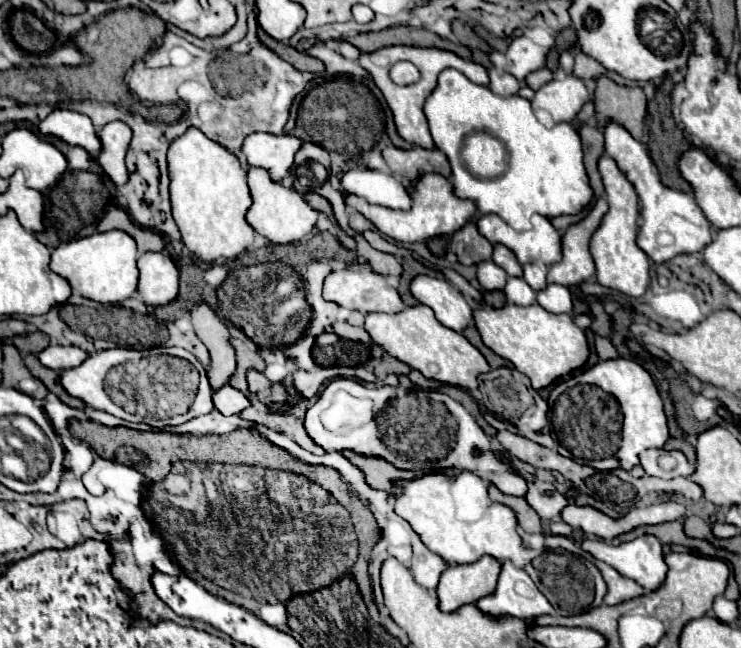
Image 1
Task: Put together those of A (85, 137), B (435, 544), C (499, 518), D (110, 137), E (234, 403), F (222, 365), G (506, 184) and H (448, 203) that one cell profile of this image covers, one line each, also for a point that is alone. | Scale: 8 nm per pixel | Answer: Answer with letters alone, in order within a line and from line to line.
A
B C
D
E
F
G
H

